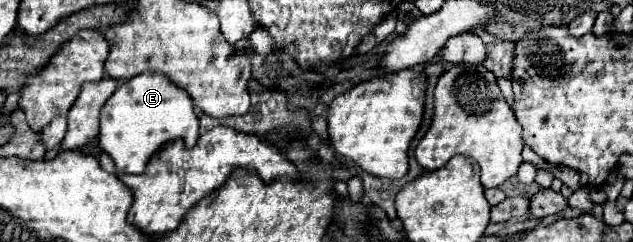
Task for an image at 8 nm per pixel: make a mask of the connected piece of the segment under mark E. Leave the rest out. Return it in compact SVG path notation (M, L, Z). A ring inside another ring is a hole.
M141 72L123 82L103 106L99 146L113 158L121 172L141 174L153 152L177 138L183 138L191 148L199 138L199 118L187 92L175 88L175 84L171 84L167 76L159 76L159 72Z

